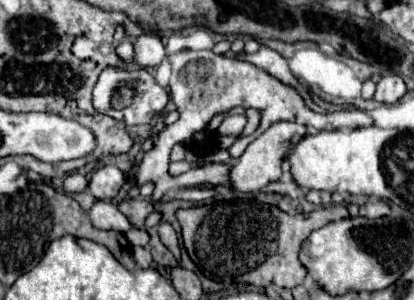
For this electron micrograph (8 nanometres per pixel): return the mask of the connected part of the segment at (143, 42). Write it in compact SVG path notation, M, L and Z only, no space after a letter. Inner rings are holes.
M144 33L134 41L134 59L142 65L142 67L154 67L160 65L160 61L166 57L164 45L160 41L158 35L150 35Z

